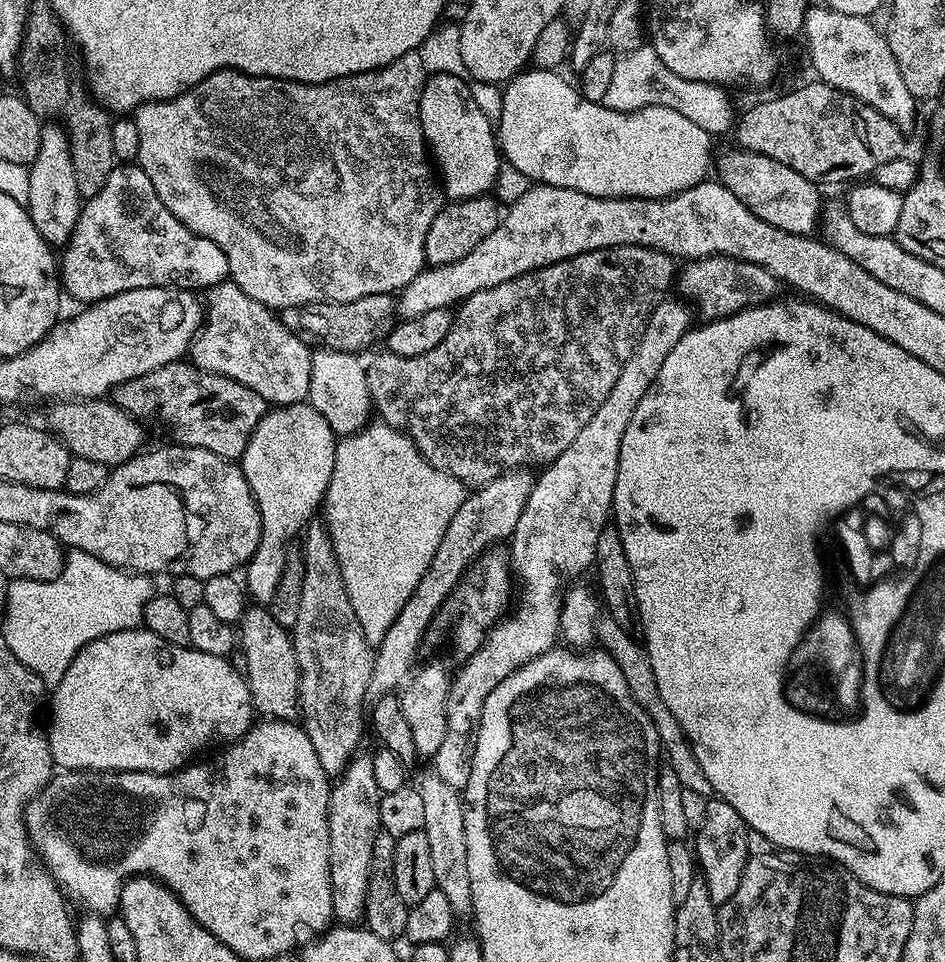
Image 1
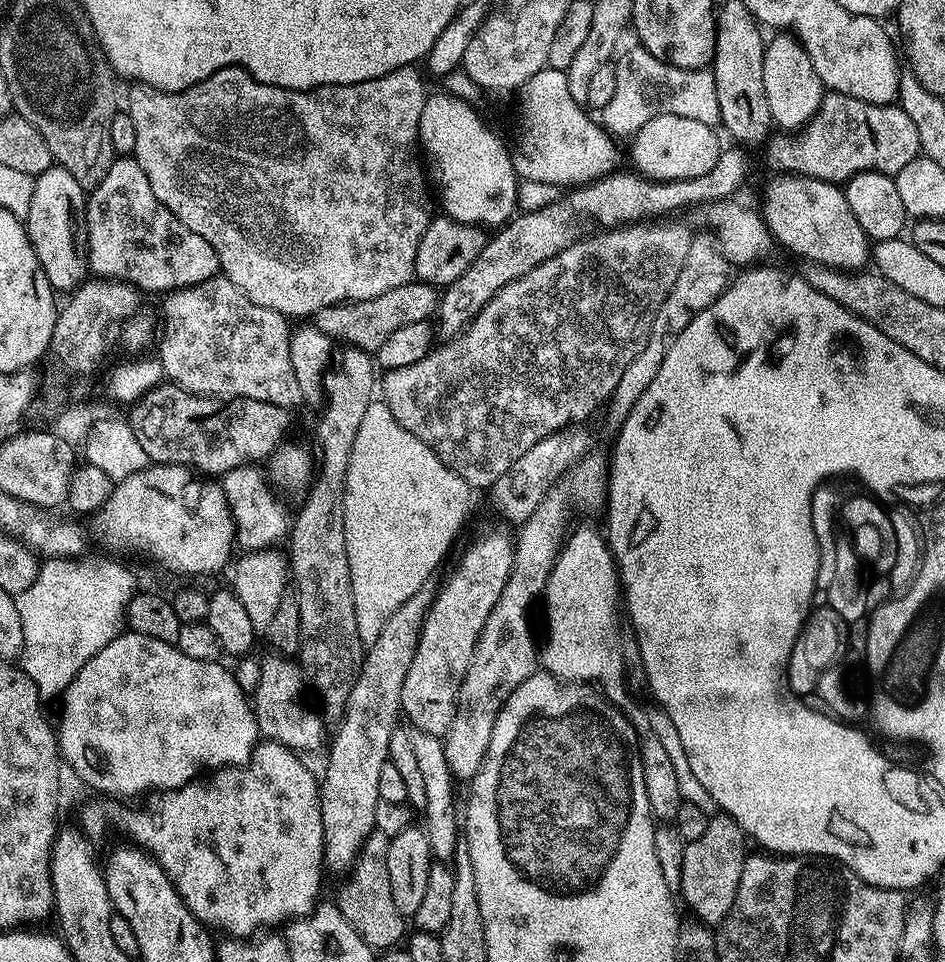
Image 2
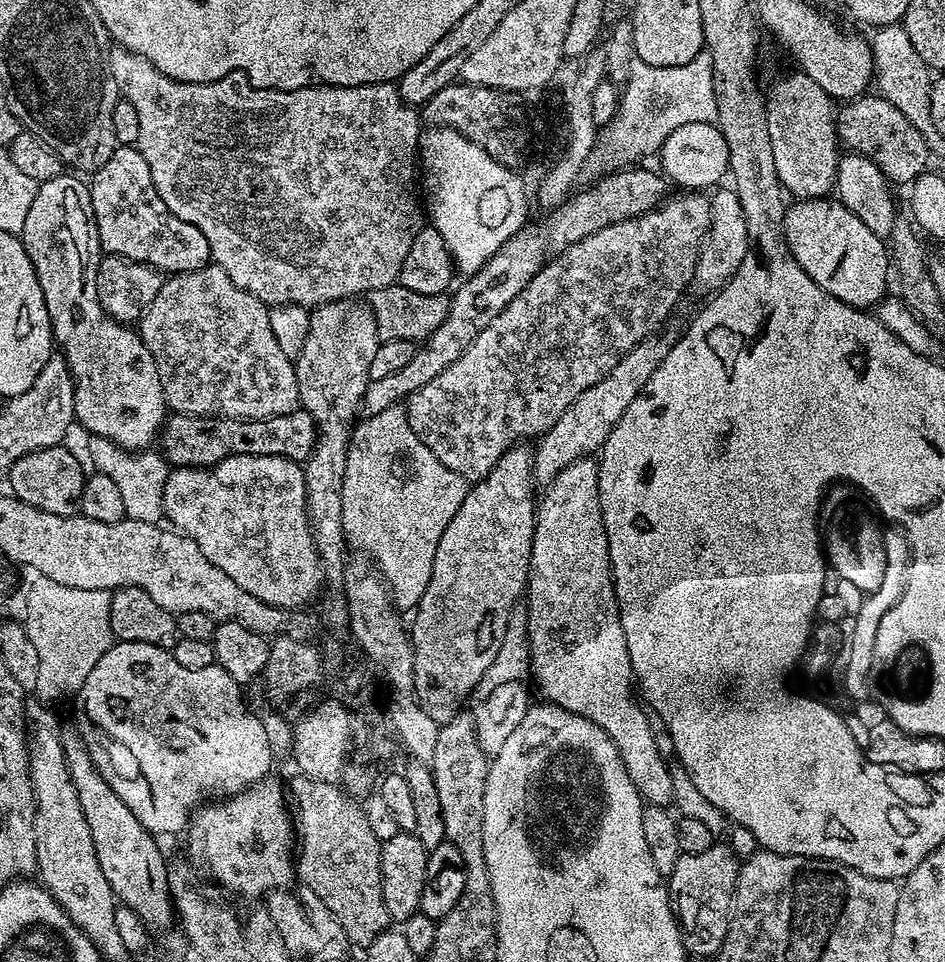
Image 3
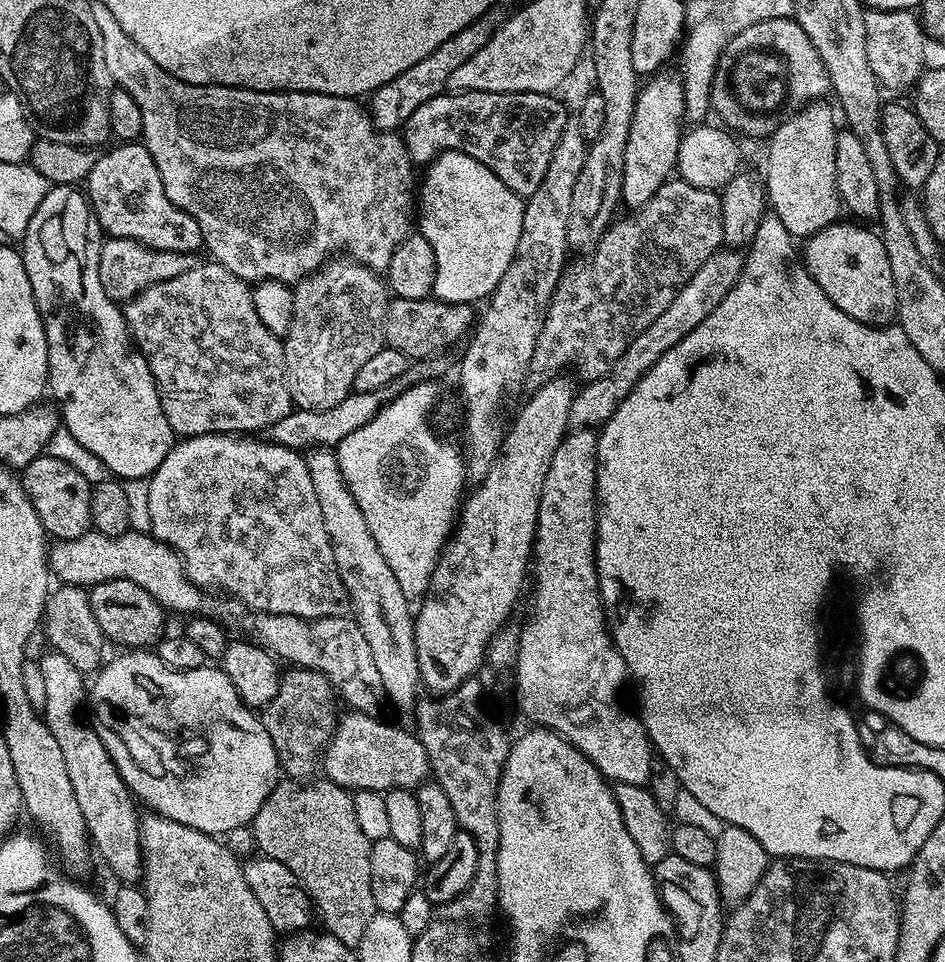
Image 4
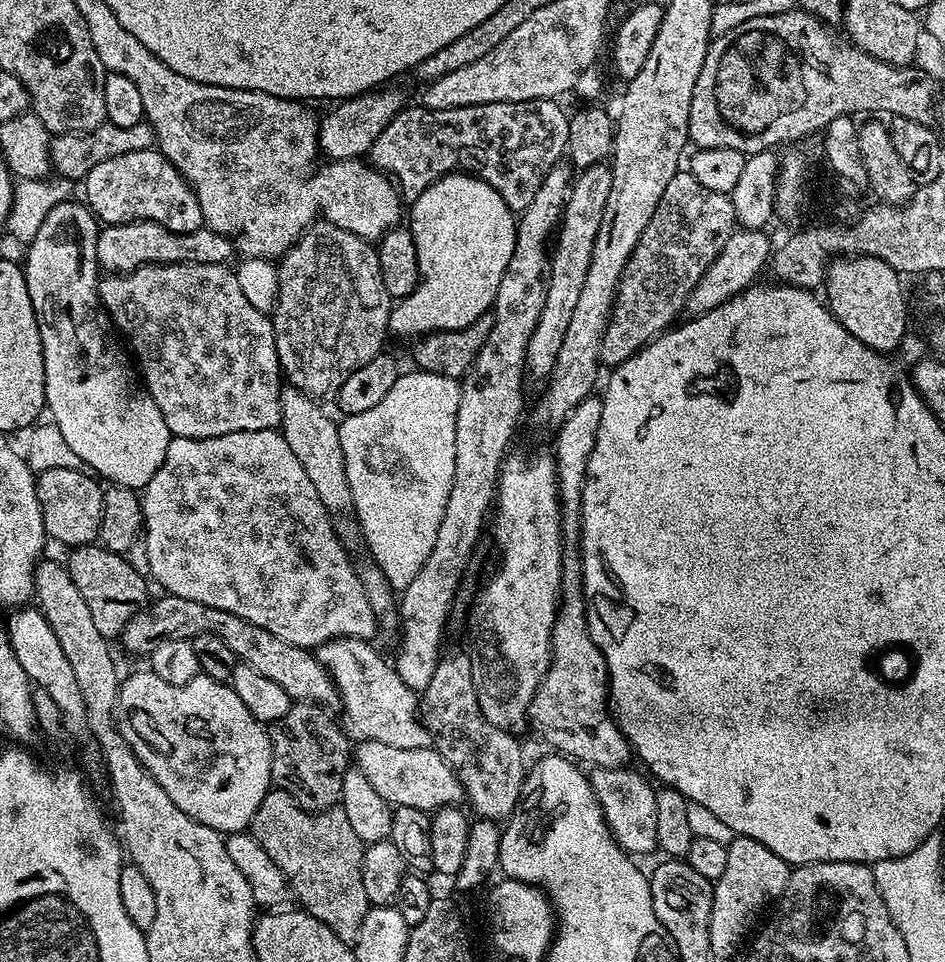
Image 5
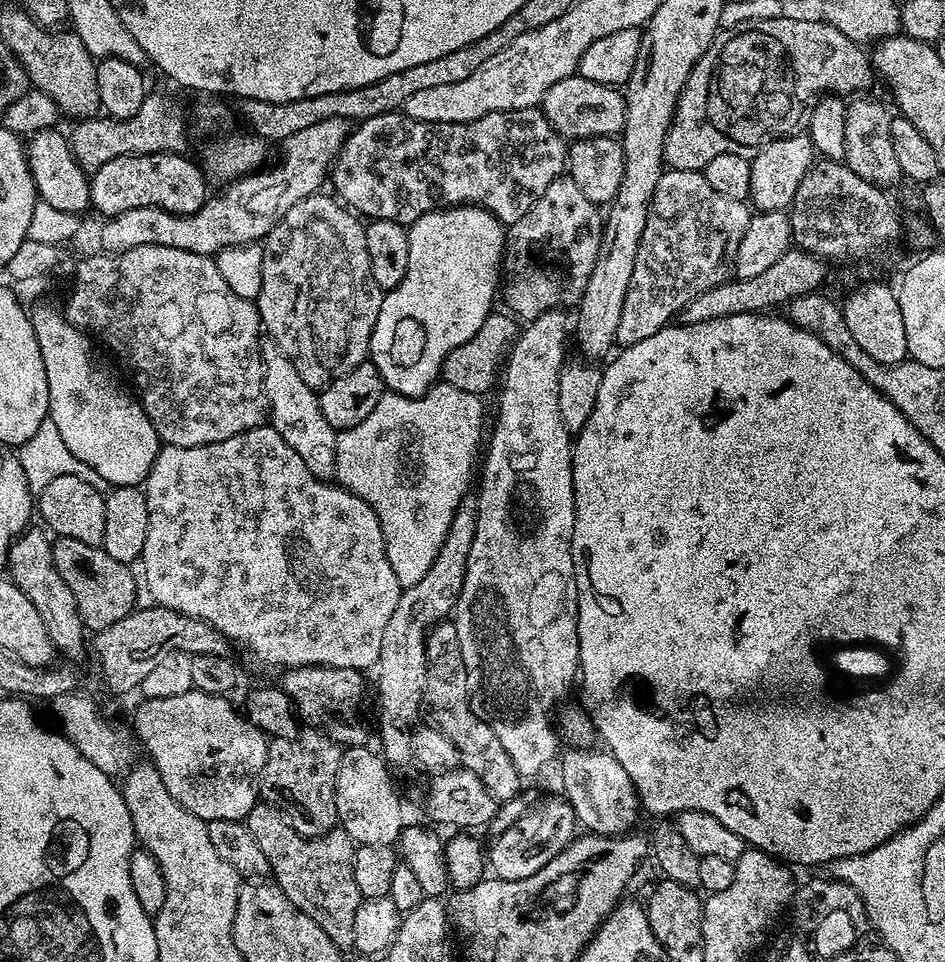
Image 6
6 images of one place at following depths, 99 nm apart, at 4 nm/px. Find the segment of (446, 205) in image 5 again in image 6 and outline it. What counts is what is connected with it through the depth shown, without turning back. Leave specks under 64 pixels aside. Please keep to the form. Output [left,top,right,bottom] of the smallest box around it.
[368,204,506,397]

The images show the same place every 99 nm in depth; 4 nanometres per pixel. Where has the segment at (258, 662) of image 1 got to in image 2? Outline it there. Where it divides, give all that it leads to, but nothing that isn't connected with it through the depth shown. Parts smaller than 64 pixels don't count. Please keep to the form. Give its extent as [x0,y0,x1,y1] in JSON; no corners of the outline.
[254,654,326,753]

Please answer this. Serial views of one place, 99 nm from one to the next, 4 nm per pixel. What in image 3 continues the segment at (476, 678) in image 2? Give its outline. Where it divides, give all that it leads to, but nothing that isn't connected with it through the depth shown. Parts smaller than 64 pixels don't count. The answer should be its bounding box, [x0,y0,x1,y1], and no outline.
[470,606,530,758]

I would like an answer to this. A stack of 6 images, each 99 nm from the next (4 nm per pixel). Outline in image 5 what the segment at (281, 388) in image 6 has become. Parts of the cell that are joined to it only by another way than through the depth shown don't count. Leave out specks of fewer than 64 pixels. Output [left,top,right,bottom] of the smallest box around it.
[279,387,352,514]

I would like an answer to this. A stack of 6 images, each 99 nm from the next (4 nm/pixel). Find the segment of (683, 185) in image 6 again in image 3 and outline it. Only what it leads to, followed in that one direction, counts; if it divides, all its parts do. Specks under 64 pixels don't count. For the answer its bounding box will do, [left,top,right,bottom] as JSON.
[406,190,710,482]

